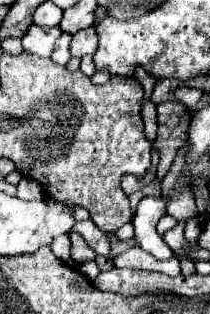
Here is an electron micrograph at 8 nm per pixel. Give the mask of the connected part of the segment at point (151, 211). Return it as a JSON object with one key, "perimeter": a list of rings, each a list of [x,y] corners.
{"perimeter":[[[144,197],[138,203],[132,225],[134,225],[134,239],[138,247],[158,260],[167,260],[174,254],[156,231],[156,225],[162,215],[166,215],[166,199],[164,197]]]}

